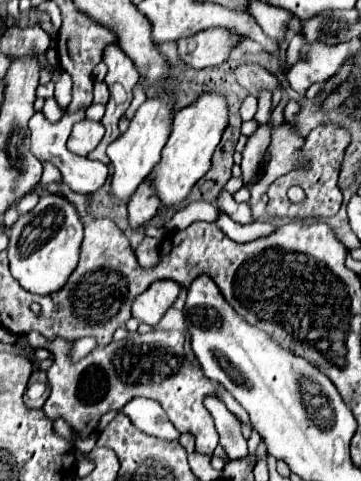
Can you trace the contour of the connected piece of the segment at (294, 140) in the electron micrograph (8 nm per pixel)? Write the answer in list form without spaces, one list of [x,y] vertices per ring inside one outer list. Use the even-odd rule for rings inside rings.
[[[283,124],[272,130],[271,142],[265,153],[265,173],[261,177],[261,185],[251,185],[251,207],[261,199],[275,179],[301,163],[302,147],[303,137],[299,137],[290,125]]]

